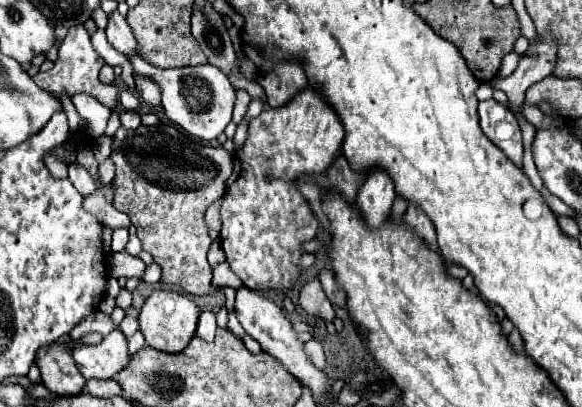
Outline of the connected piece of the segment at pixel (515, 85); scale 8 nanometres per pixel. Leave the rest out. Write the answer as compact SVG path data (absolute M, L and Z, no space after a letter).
M538 37L538 43L524 53L518 69L510 77L506 79L496 77L490 81L494 89L502 89L508 95L512 113L524 117L522 105L526 89L552 73L554 59L556 59L556 41L552 37Z

